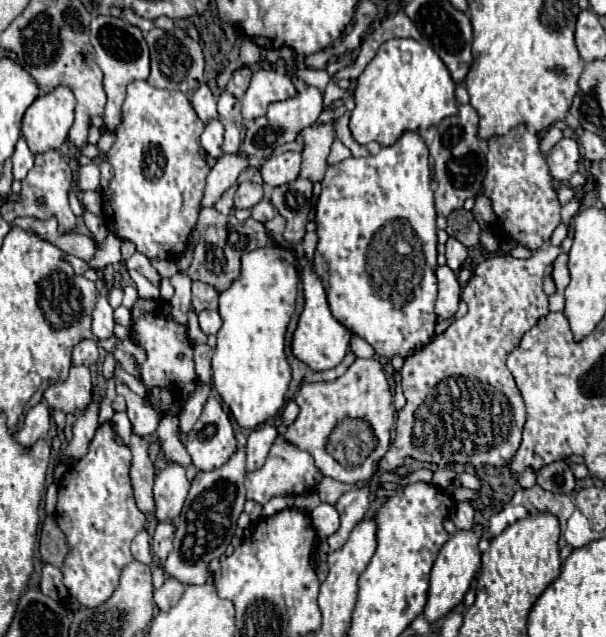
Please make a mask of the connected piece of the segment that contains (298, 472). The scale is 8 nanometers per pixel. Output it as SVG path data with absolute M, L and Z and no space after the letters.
M279 436L265 460L265 464L255 470L255 472L249 472L247 478L245 478L245 488L247 488L247 498L249 500L255 500L259 504L265 504L269 498L273 496L285 496L285 494L307 494L311 492L311 486L313 486L313 478L319 478L321 472L315 468L313 464L313 458L299 450L297 446L289 444L283 436Z

